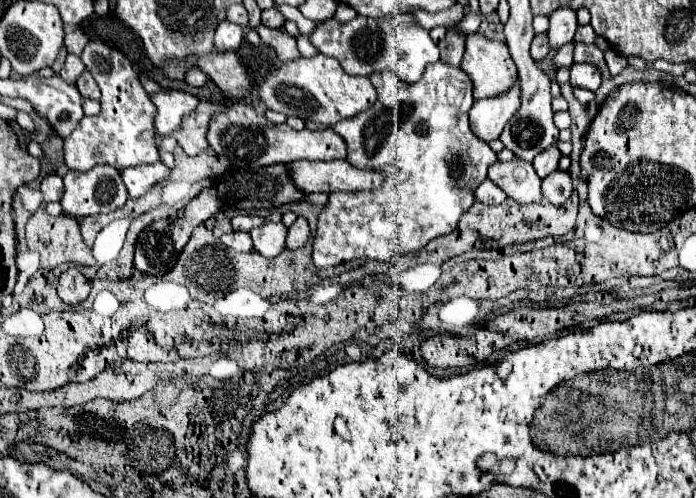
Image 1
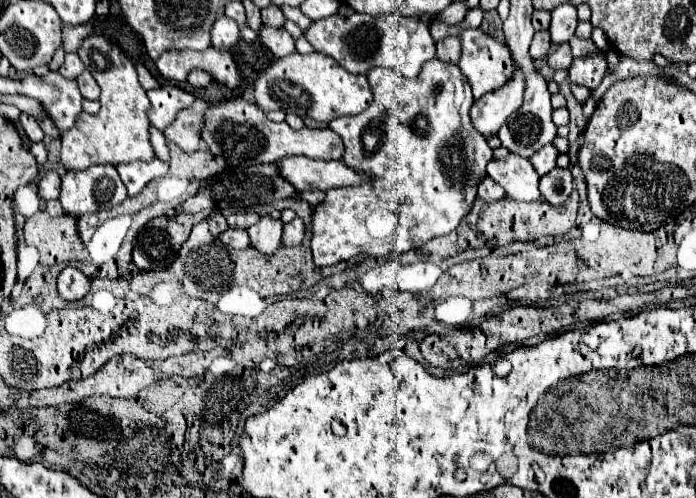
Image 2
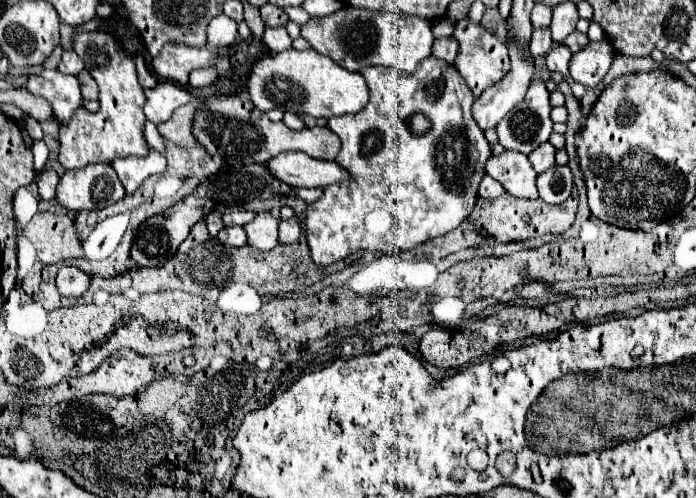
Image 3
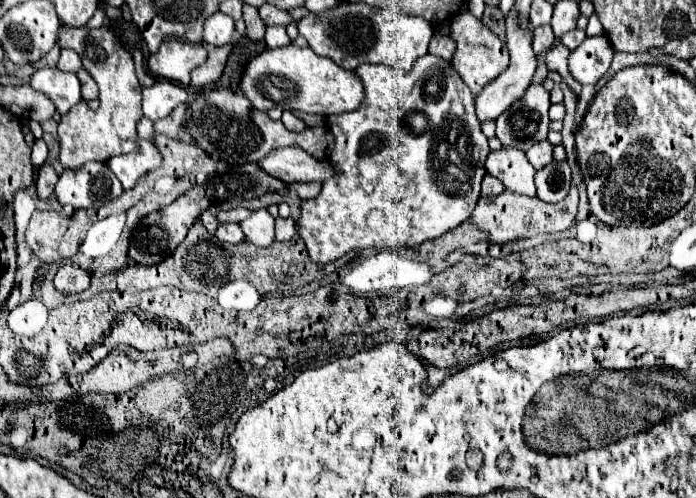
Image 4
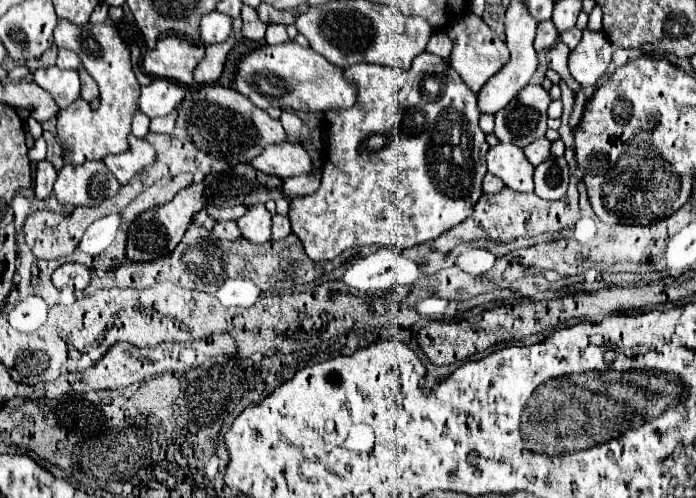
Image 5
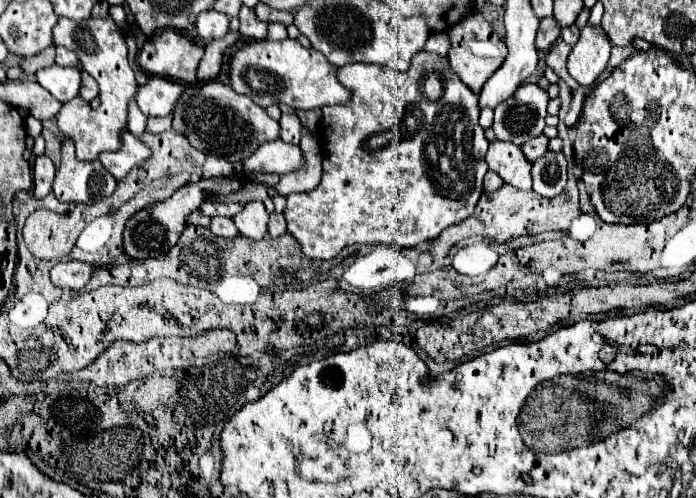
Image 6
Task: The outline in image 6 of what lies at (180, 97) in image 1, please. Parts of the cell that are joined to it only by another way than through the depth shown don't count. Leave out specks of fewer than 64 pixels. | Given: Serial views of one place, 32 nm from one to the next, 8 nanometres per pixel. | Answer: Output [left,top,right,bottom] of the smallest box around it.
[136,76,184,116]

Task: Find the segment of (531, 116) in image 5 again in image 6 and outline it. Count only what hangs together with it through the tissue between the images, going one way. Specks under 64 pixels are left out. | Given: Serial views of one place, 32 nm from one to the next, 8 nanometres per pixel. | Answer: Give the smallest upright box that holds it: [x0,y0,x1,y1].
[494,84,550,146]

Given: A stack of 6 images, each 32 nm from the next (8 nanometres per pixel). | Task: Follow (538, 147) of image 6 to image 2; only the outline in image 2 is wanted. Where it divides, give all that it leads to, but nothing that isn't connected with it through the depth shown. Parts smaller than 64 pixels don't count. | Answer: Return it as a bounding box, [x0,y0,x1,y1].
[530,144,560,176]

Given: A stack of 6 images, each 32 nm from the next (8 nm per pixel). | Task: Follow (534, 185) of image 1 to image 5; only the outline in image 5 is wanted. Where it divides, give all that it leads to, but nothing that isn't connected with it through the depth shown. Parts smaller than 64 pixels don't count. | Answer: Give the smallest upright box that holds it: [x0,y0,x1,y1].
[486,144,534,192]

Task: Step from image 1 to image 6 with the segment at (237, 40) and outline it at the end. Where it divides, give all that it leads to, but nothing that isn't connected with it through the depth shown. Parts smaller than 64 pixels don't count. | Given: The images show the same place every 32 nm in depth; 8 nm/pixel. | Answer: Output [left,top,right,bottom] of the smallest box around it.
[196,10,230,44]

